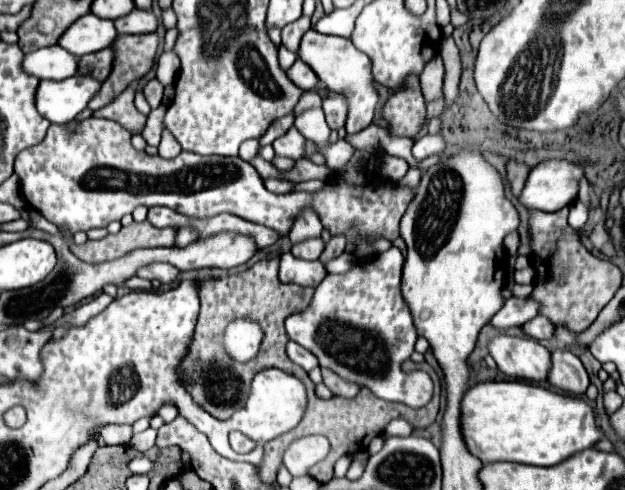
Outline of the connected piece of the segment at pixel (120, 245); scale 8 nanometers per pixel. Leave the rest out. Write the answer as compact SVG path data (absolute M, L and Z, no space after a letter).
M148 220L132 222L130 226L124 226L118 234L108 234L102 240L88 240L82 246L70 244L70 250L88 264L100 264L116 260L138 248L174 246L176 232L176 228L154 228Z

